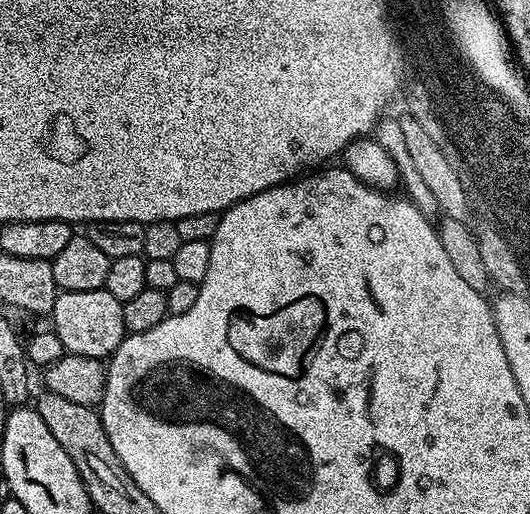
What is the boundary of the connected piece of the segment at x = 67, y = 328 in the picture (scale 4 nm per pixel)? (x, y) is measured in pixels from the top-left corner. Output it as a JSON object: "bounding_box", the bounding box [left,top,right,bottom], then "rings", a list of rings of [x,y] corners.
{"bounding_box":[50,288,125,357],"rings":[[[105,288],[60,292],[50,313],[51,327],[61,339],[65,353],[73,356],[111,357],[125,338],[123,303]]]}

